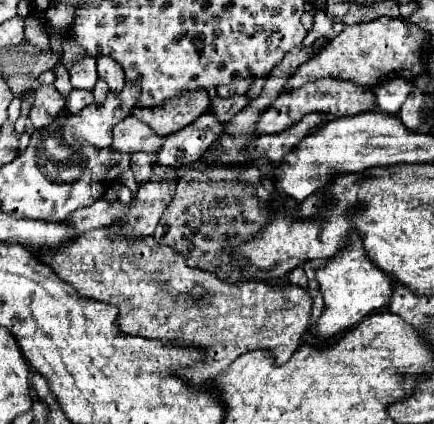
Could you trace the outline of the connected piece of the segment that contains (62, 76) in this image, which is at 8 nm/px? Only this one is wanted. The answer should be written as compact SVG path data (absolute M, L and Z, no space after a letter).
M57 64L57 66L53 68L53 72L55 72L55 88L57 88L63 96L67 96L69 90L73 88L71 82L69 82L69 72L67 72L67 68L65 68L63 64Z

